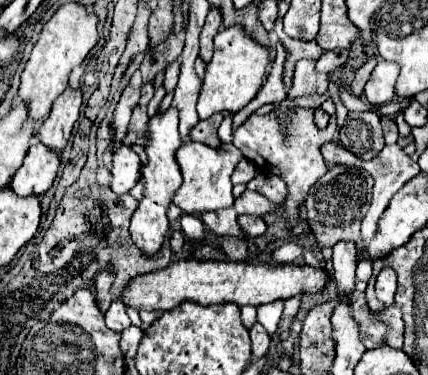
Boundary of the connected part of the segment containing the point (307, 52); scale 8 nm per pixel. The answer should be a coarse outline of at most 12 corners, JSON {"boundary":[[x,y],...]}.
{"boundary":[[281,20],[275,32],[287,52],[283,84],[289,88],[295,62],[321,58],[317,42],[293,40],[283,32]]}

